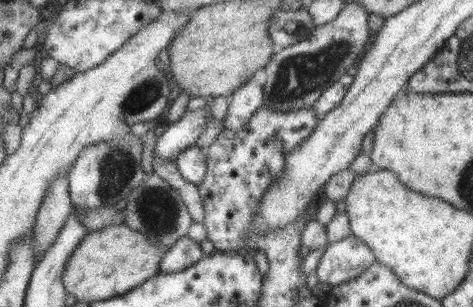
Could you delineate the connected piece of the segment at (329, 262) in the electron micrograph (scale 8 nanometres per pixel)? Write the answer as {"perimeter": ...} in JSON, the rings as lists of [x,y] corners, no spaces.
{"perimeter":[[[350,234],[343,240],[325,246],[314,272],[318,281],[333,287],[358,276],[374,262],[370,248]]]}

